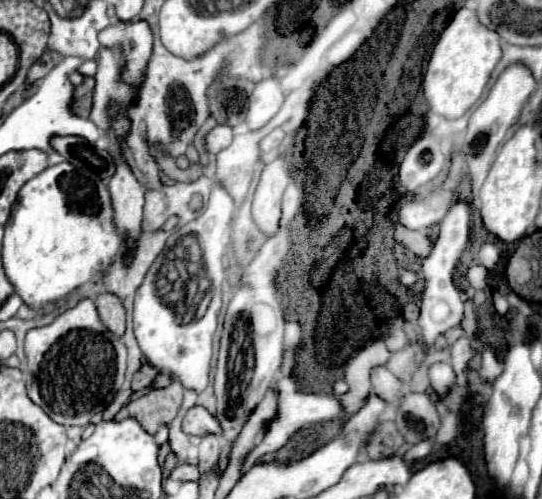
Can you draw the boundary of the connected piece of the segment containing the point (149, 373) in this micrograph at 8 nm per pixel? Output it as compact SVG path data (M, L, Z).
M143 368L143 370L139 370L139 372L133 376L131 388L133 388L135 392L139 392L139 390L143 390L143 388L149 388L157 374L159 374L159 372L157 372L155 368Z

